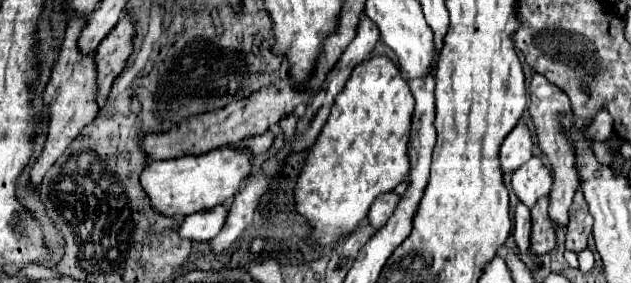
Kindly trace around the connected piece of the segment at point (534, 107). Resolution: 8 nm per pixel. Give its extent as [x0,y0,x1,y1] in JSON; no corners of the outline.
[529,73,579,229]

